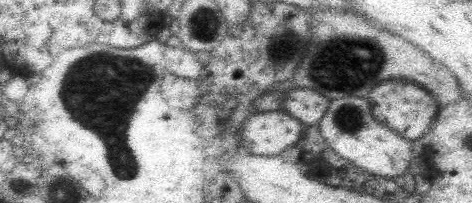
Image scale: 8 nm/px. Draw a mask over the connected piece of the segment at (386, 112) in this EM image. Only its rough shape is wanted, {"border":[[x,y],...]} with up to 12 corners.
{"border":[[407,80],[377,84],[367,99],[379,123],[411,142],[439,107]]}

